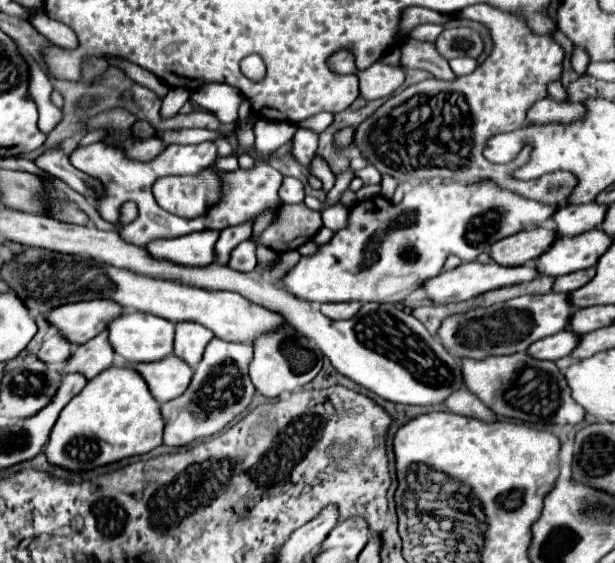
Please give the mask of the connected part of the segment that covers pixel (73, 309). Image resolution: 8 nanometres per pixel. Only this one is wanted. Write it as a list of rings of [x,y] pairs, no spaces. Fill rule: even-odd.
[[[84,300],[58,306],[46,318],[58,326],[70,342],[80,346],[106,330],[106,326],[122,314],[124,308],[112,300]]]

